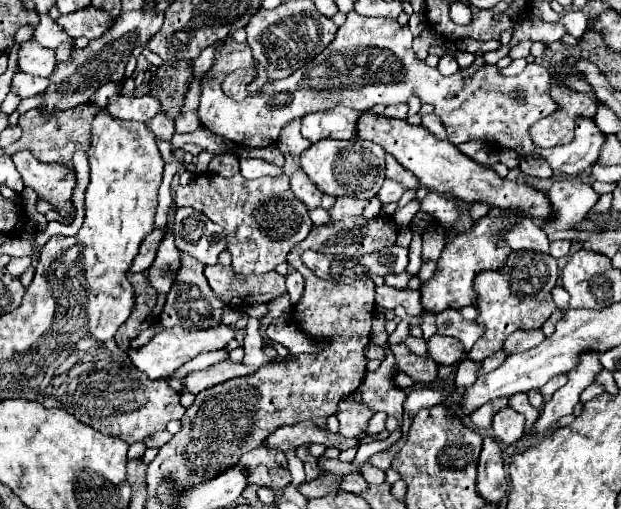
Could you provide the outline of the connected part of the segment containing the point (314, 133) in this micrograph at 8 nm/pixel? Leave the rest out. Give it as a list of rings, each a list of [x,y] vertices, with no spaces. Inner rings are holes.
[[[336,106],[334,110],[310,114],[302,118],[302,136],[310,142],[318,142],[322,138],[350,140],[356,136],[356,120],[358,110],[350,110],[344,106]]]

